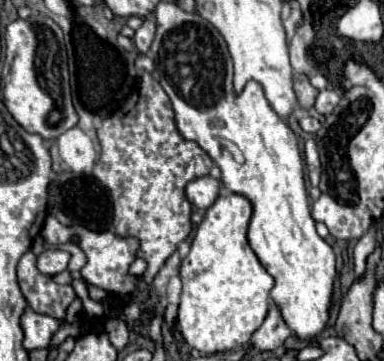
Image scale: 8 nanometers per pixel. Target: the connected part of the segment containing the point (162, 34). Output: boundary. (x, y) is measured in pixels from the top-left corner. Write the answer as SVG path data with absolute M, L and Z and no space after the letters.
M160 2L154 14L158 30L148 56L154 60L160 72L160 84L172 102L176 124L184 138L198 142L220 166L222 186L230 192L246 196L252 202L254 212L248 228L248 240L260 264L276 280L270 292L272 304L280 310L280 316L284 318L292 334L300 340L310 342L324 332L330 320L330 304L336 278L336 254L318 236L314 220L310 216L310 204L304 186L304 166L298 152L296 136L288 128L288 124L268 106L264 90L258 82L248 82L242 94L234 94L232 58L228 54L228 46L220 32L208 20L182 10L174 2Z

